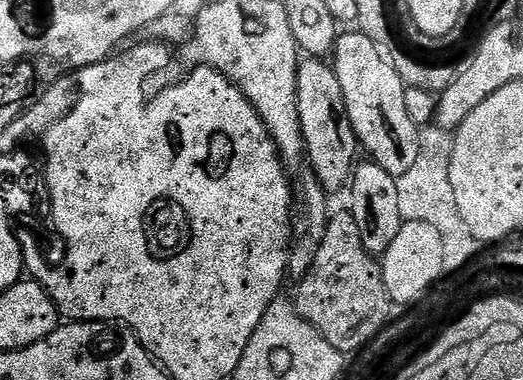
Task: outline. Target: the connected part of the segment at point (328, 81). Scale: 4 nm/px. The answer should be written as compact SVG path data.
M310 56L299 61L296 76L296 108L302 129L304 158L314 169L313 177L327 192L333 192L347 185L351 180L355 165L354 153L360 147L354 136L352 124L346 118L344 94L340 92L340 82L333 65L318 56Z

